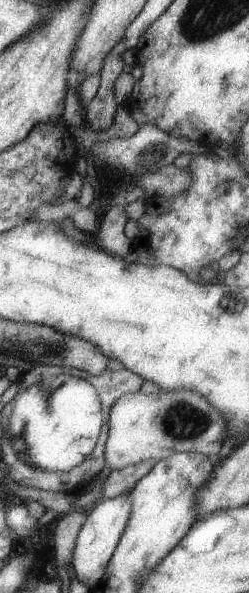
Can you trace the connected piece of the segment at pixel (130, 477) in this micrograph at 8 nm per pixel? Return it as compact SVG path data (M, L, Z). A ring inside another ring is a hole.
M153 459L139 461L134 465L125 465L124 467L110 470L103 480L102 497L115 498L119 495L125 495L134 486L135 483L156 463Z

